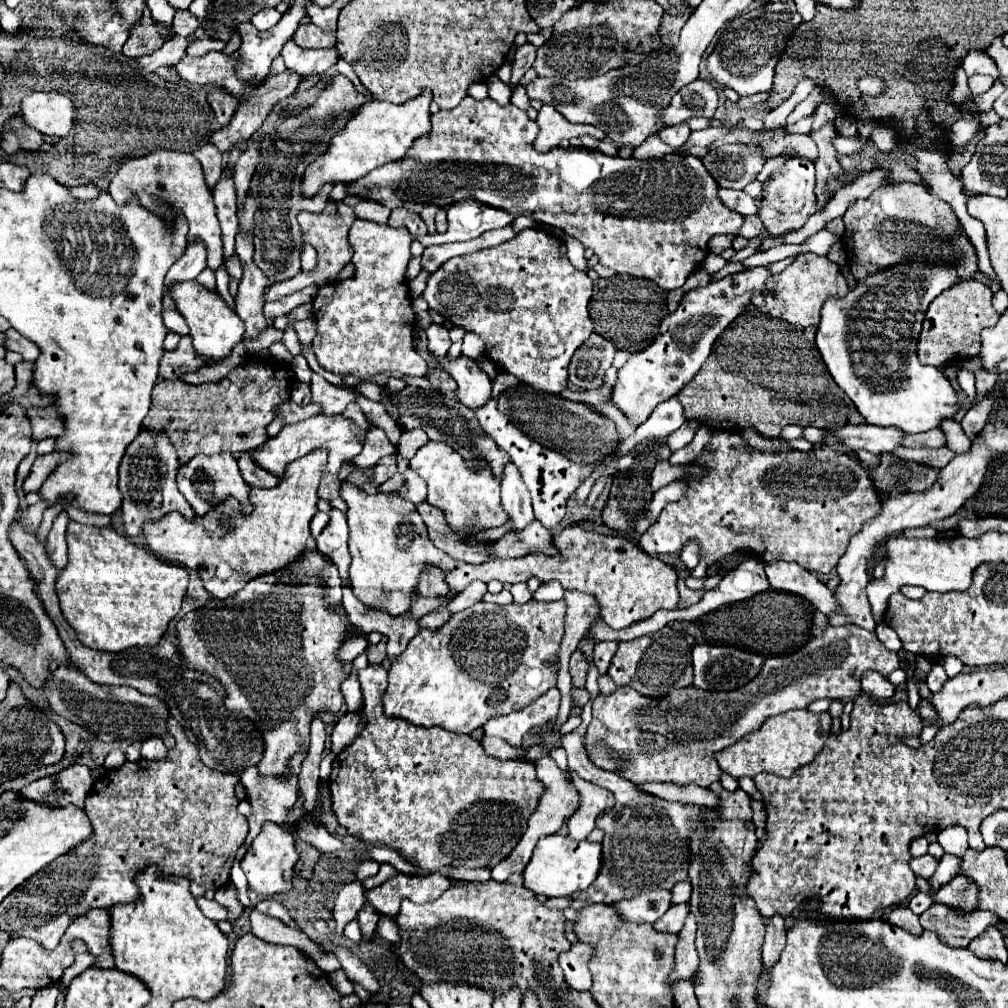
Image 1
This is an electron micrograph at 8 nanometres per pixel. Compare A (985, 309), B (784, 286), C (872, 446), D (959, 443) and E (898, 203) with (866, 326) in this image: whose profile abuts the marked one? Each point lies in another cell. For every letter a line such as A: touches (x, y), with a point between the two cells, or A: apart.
A: touches (921, 328)
B: touches (826, 299)
C: touches (888, 426)
D: touches (947, 418)
E: touches (917, 260)

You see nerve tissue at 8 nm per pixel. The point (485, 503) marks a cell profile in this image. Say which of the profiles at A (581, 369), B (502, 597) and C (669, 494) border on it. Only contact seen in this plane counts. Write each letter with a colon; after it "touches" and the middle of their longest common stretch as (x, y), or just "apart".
A: apart
B: apart
C: apart

